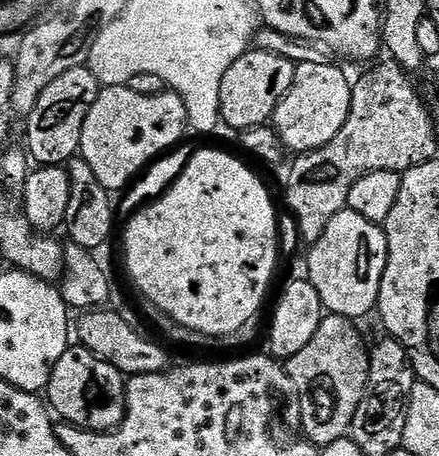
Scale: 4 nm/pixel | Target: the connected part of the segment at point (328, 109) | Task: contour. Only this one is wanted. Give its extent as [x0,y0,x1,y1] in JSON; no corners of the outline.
[272,60,352,153]

